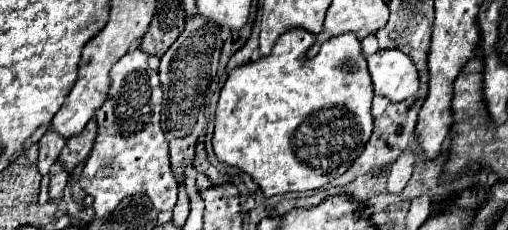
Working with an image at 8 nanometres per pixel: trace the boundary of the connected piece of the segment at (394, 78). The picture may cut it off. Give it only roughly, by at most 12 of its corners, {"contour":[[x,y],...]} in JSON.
{"contour":[[398,49],[370,55],[374,93],[390,101],[420,85],[412,59]]}

